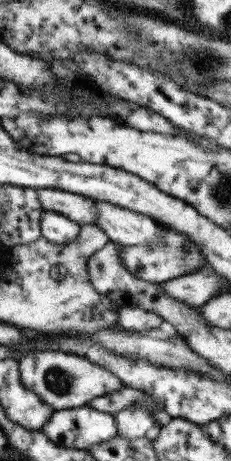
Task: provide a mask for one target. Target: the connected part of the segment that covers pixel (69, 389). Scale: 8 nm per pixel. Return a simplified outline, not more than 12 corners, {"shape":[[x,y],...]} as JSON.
{"shape":[[33,351],[20,384],[48,408],[70,410],[122,389],[85,357]]}

